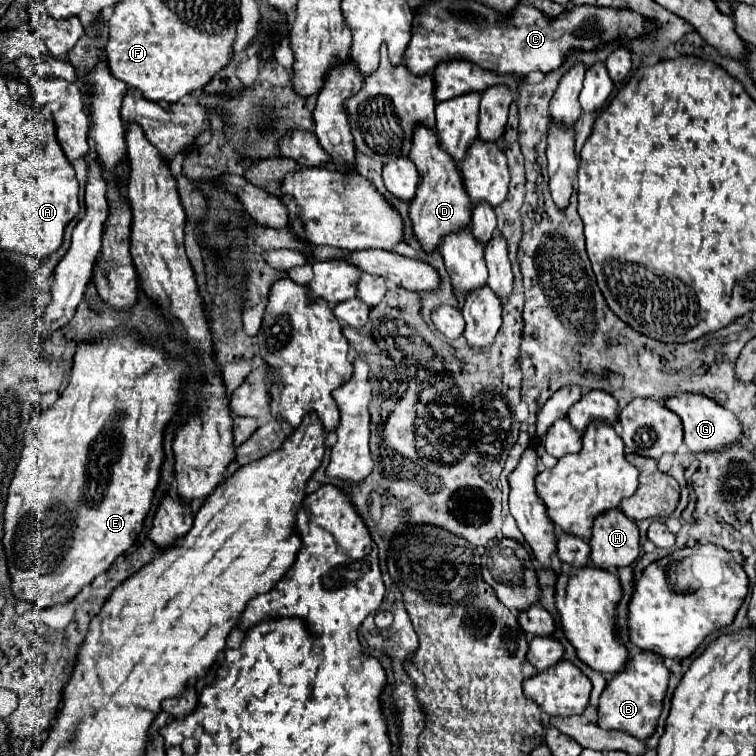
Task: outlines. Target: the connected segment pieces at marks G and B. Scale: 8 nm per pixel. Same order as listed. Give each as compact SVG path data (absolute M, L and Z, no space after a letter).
M702 394L672 396L666 400L664 406L668 410L672 410L674 414L678 414L678 418L682 420L684 444L688 446L688 452L720 452L720 450L728 448L730 444L738 444L744 440L740 420L730 410L722 408L720 404L716 404L714 400L710 400Z
M642 652L636 656L636 666L628 666L614 674L600 696L598 726L606 730L622 730L638 740L648 740L658 724L662 712L662 700L668 688L670 672L664 666L664 658L654 652Z

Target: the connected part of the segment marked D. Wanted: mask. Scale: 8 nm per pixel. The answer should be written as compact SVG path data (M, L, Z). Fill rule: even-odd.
M416 128L414 140L412 140L412 150L410 150L410 160L416 164L418 174L420 174L420 184L416 190L416 196L410 202L410 220L412 220L412 232L422 244L424 252L434 252L442 240L470 224L472 210L470 210L470 200L466 198L466 190L460 178L460 172L442 152L436 144L436 132L430 128Z

